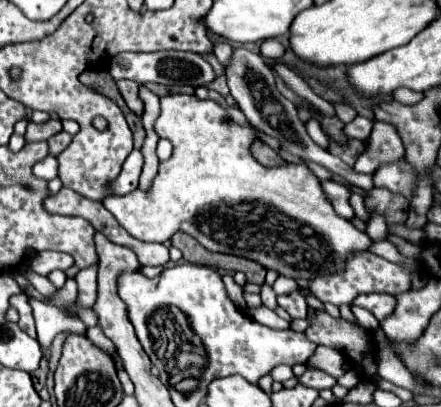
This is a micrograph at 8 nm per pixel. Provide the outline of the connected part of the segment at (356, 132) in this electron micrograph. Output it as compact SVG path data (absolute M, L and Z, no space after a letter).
M357 116L344 127L344 134L361 141L368 139L373 127L373 122L365 117Z

